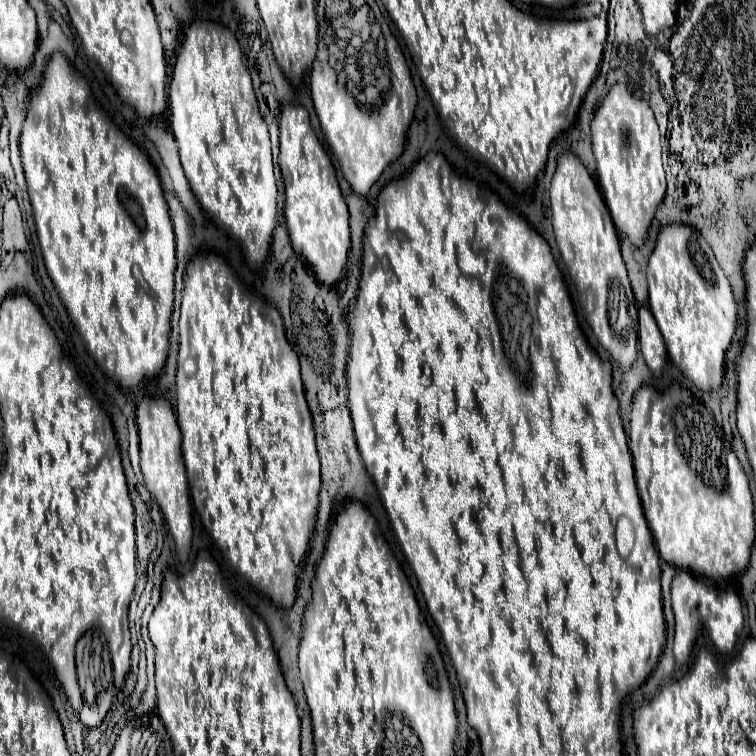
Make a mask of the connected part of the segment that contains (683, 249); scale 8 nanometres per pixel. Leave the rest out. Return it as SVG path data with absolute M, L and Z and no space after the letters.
M687 224L665 226L649 256L647 282L649 310L665 338L671 362L699 390L717 390L725 374L725 352L737 330L737 304L713 250L703 236Z

